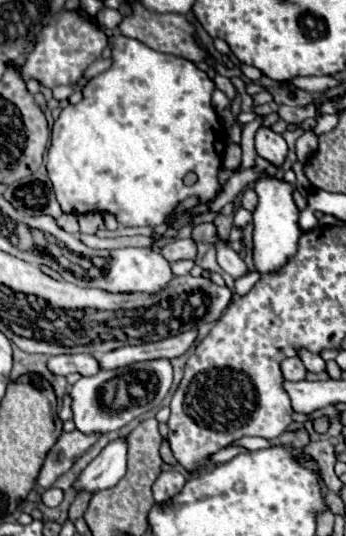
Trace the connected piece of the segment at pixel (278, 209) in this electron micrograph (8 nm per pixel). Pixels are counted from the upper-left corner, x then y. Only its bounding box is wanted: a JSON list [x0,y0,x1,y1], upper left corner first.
[253,172,303,274]

